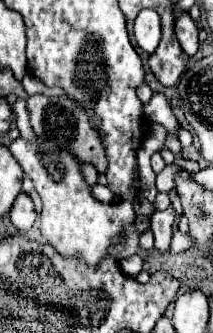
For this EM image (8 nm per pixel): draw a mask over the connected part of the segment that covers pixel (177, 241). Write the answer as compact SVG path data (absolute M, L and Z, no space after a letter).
M175 219L172 233L173 234L170 245L170 250L172 253L178 253L193 247L194 239L191 238L188 233L182 233L178 229L177 219Z

